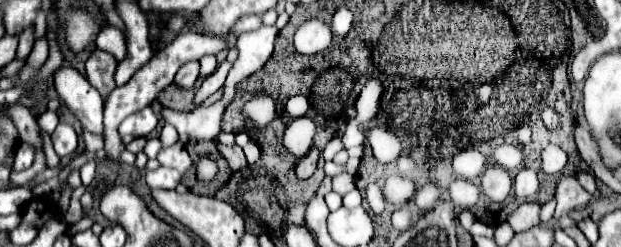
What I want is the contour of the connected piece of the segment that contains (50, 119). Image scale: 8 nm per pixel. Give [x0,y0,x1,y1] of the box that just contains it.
[37,109,59,133]

